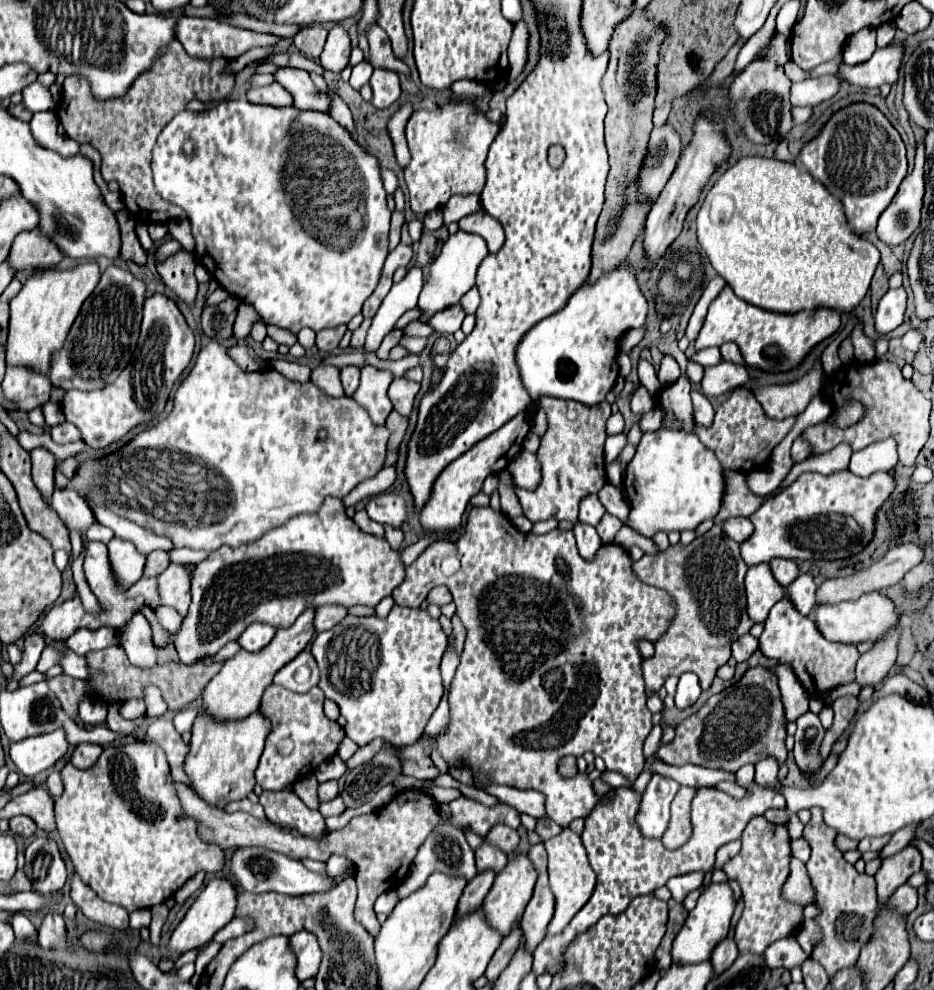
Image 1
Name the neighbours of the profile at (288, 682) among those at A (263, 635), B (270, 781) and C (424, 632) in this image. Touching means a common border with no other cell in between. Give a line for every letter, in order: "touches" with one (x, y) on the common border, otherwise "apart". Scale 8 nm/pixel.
A: apart
B: touches (293, 691)
C: touches (316, 664)

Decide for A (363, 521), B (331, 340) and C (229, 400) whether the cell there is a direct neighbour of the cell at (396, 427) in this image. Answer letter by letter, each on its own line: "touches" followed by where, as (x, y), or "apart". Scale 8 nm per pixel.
A: apart
B: apart
C: touches (386, 443)

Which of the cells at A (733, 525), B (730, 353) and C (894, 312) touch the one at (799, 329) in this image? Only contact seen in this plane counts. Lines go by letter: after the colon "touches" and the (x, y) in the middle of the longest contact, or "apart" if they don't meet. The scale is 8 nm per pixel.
A: apart
B: touches (737, 347)
C: apart

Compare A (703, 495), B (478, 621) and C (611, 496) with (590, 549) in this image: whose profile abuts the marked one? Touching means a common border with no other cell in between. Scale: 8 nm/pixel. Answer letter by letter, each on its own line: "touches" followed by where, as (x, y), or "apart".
A: apart
B: touches (579, 552)
C: apart

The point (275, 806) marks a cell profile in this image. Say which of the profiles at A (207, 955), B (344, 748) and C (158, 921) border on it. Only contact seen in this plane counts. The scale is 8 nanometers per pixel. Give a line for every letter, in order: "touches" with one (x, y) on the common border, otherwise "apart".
A: apart
B: apart
C: apart

